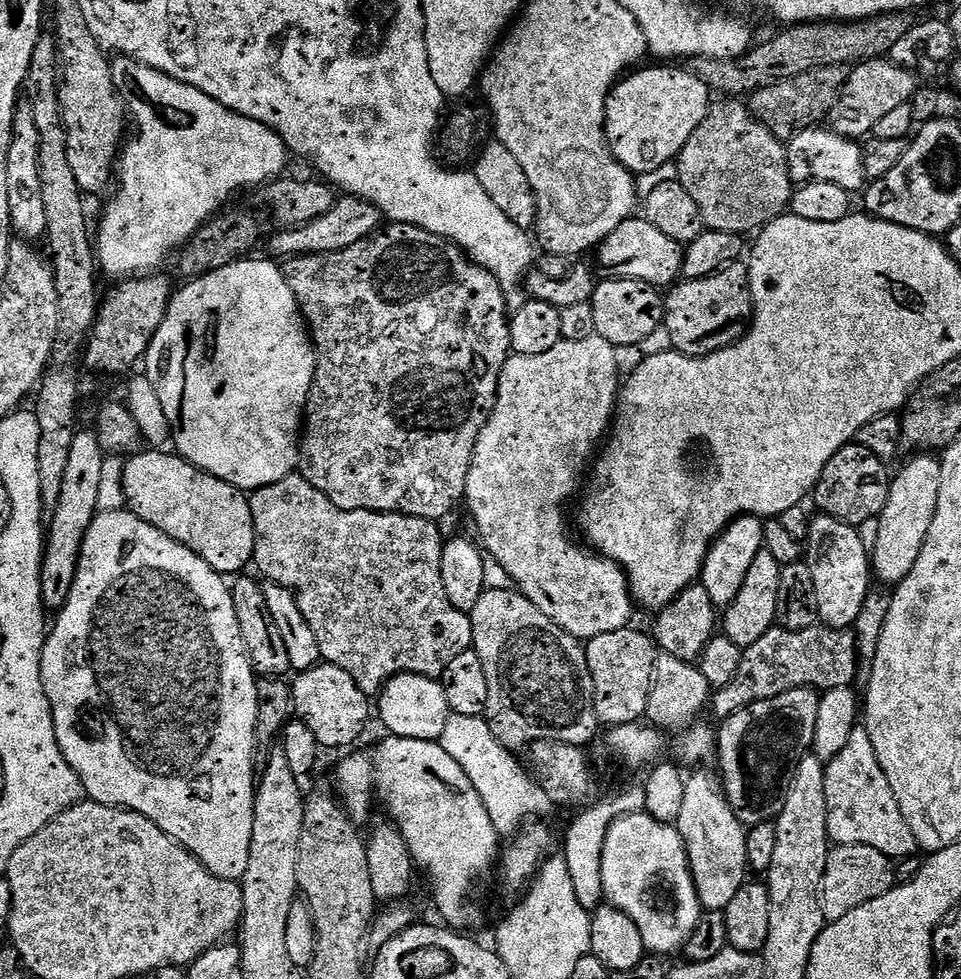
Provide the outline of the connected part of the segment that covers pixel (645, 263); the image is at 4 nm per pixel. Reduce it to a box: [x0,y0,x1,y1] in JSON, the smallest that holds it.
[594,218,685,290]

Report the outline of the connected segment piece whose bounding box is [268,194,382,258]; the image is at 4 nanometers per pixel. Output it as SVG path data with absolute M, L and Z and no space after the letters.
M341 195L334 206L322 218L314 218L314 222L306 222L300 228L284 228L276 230L268 240L268 248L271 255L284 256L313 256L314 254L326 254L346 250L346 246L354 246L358 242L368 239L381 227L382 217L380 211L370 202L366 202L360 196Z

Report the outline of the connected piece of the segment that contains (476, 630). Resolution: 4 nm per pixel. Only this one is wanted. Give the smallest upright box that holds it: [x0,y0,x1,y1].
[470,588,602,750]

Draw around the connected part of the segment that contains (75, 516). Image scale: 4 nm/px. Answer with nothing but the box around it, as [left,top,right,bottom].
[40,431,105,610]

